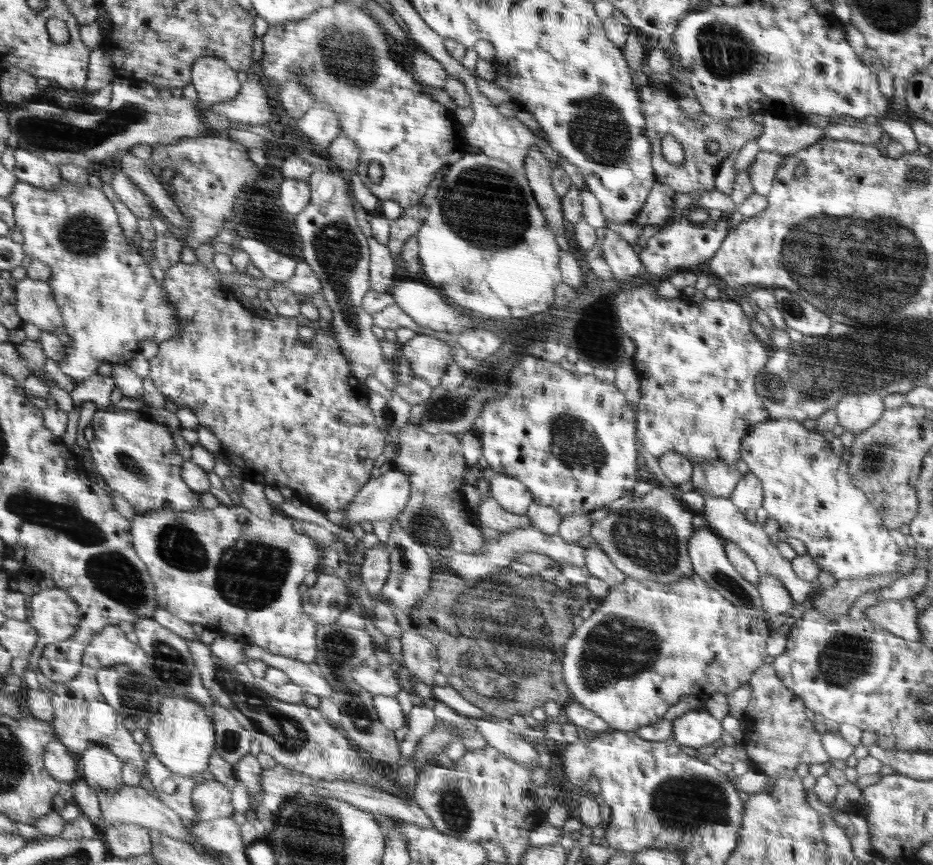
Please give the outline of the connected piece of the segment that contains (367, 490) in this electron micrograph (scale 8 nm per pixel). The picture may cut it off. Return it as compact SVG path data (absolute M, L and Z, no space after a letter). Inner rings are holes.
M391 468L385 474L372 475L345 508L346 522L339 528L352 531L354 524L360 525L364 520L390 523L404 510L409 494L410 483L401 470Z

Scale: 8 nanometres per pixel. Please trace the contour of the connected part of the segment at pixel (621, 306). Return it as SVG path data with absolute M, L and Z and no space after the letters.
M640 281L632 286L621 288L620 293L616 294L616 308L619 318L620 328L623 334L629 336L635 344L636 350L632 356L631 363L635 370L636 376L640 383L640 398L637 402L635 414L635 439L644 446L644 450L654 456L660 458L667 452L673 450L688 457L693 463L698 462L716 462L723 460L726 464L734 464L741 459L740 449L742 439L751 430L751 426L760 425L771 419L768 412L764 410L763 400L758 396L755 389L755 377L764 368L770 357L770 350L750 329L751 320L744 316L742 306L738 306L738 302L734 300L709 300L704 299L701 303L690 304L681 298L668 299L657 293L657 283L648 281Z

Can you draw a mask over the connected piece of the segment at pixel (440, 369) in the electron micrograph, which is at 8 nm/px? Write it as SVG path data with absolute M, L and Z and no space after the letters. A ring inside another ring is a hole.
M431 333L428 336L418 334L406 343L399 345L399 347L399 352L405 356L410 368L415 372L415 376L425 378L432 388L440 386L441 376L446 372L450 364L454 364L451 346Z

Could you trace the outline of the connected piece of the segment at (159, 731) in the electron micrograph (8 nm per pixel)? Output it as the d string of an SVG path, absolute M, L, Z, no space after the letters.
M172 697L160 701L156 715L150 719L147 738L158 760L180 776L192 777L208 770L209 758L215 752L217 740L214 722L196 700Z

